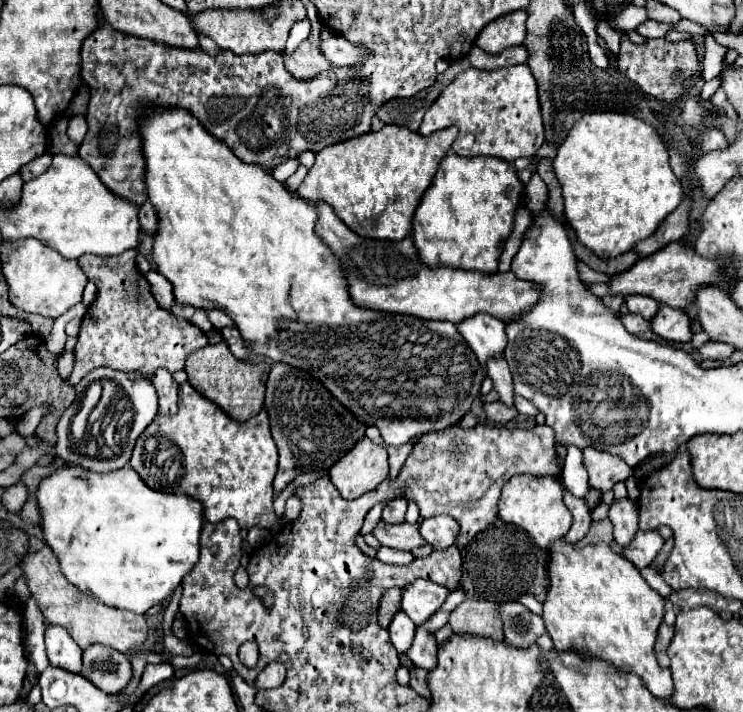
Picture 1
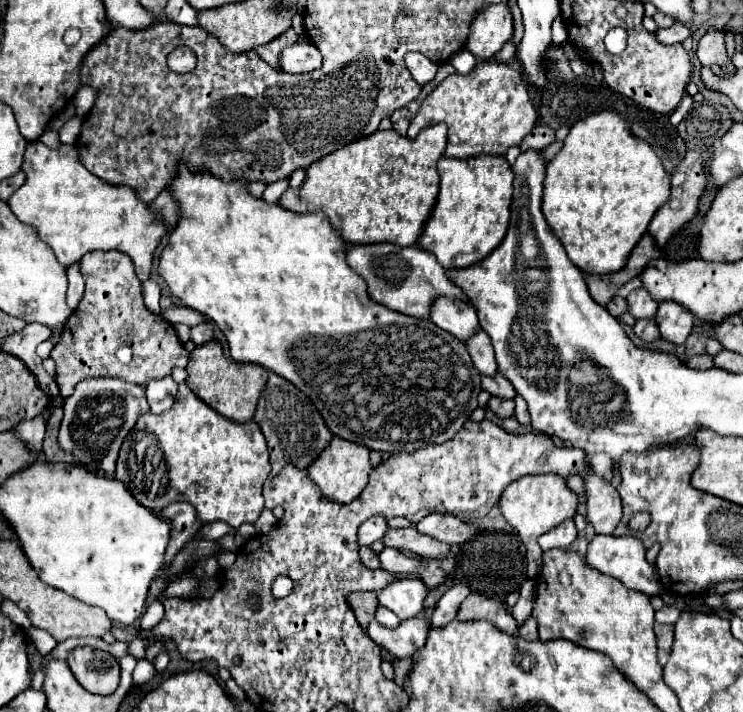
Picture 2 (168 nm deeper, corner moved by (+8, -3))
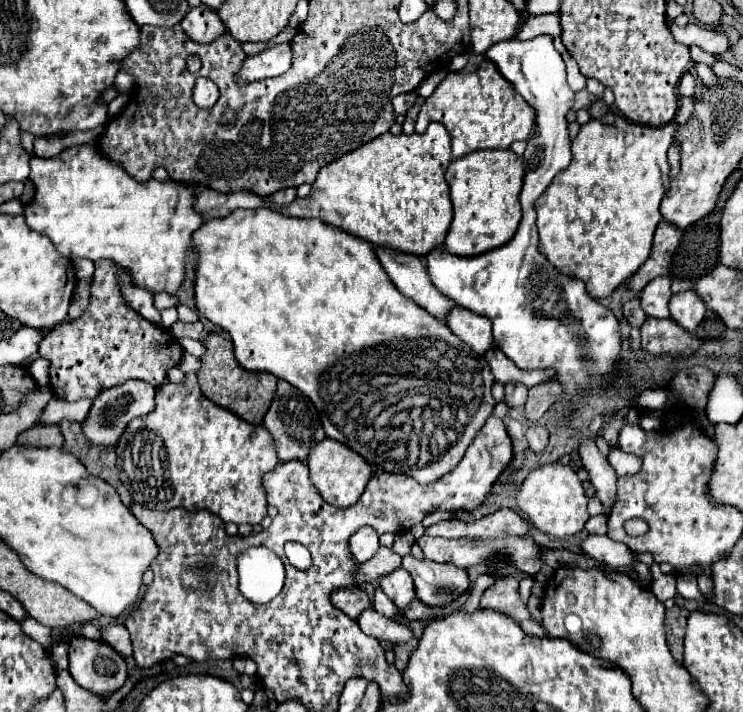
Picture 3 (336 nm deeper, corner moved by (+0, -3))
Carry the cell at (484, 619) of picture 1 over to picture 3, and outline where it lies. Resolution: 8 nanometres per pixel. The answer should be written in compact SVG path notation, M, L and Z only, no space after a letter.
M501 578L497 580L491 588L487 588L481 596L479 608L491 608L497 610L501 614L511 616L527 634L533 636L545 636L545 630L539 622L535 622L531 618L531 614L527 612L527 606L519 600L519 592L517 592L519 584L515 578Z

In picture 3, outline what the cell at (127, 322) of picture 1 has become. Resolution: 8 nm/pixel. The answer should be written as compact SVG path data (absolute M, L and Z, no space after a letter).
M111 260L95 262L91 300L81 318L55 326L39 344L39 354L51 362L49 382L55 396L75 402L95 398L101 388L123 384L129 378L147 380L155 388L167 380L167 372L183 358L183 348L169 330L145 320L121 294L119 274L131 272Z

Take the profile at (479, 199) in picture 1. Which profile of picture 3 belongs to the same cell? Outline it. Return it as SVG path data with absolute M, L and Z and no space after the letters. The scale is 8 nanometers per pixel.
M479 150L459 160L451 160L445 172L451 188L453 222L445 236L443 248L457 256L477 256L507 244L519 222L519 190L523 186L523 160L511 150Z

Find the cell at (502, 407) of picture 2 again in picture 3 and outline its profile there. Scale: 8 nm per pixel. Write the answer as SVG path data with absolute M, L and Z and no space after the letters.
M505 386L505 402L509 408L523 406L527 400L527 388L525 386Z

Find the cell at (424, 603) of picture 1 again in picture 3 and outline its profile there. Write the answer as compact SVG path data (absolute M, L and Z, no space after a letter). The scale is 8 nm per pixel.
M397 568L395 572L387 574L381 580L381 590L401 608L405 610L417 596L415 596L415 584L411 574L407 574L407 570Z

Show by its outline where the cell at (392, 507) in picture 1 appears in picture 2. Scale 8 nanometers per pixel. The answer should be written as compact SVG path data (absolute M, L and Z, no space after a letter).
M371 516L359 526L357 532L357 544L359 546L371 546L375 540L381 540L387 532L387 520L383 516Z

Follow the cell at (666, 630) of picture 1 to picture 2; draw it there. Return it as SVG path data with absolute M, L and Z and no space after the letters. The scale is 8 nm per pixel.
M655 622L655 636L657 636L657 656L659 656L659 664L663 666L671 654L671 644L673 644L673 624L659 624Z

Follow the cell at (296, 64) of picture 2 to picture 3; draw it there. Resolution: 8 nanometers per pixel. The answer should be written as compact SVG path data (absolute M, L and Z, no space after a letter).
M291 44L273 46L271 50L265 50L263 54L247 56L239 74L247 82L271 78L271 76L281 76L291 68L291 62L293 62L291 54L293 54Z

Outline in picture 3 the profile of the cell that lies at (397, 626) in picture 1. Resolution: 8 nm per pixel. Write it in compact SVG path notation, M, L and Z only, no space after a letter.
M377 586L377 592L375 592L375 598L373 598L373 608L379 612L379 614L383 614L383 616L387 616L387 618L397 618L399 614L401 614L401 610L379 590L379 586Z

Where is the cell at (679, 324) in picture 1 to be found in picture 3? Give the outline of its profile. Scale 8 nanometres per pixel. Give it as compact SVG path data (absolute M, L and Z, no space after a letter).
M679 292L671 296L669 302L671 320L675 320L683 330L695 332L695 328L701 324L705 316L705 304L695 292Z

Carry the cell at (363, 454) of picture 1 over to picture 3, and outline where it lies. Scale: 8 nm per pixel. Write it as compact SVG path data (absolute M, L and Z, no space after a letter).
M325 438L311 450L311 454L307 458L307 466L311 470L311 480L319 488L321 496L337 508L347 508L347 506L355 504L359 500L359 496L363 494L369 478L373 476L369 462L361 454L357 454L349 446L345 446L337 440L331 440L331 438Z

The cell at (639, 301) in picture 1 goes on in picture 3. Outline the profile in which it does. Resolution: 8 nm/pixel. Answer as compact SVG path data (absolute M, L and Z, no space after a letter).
M667 276L651 280L641 292L641 308L647 316L669 318L669 298L671 298L671 280Z

